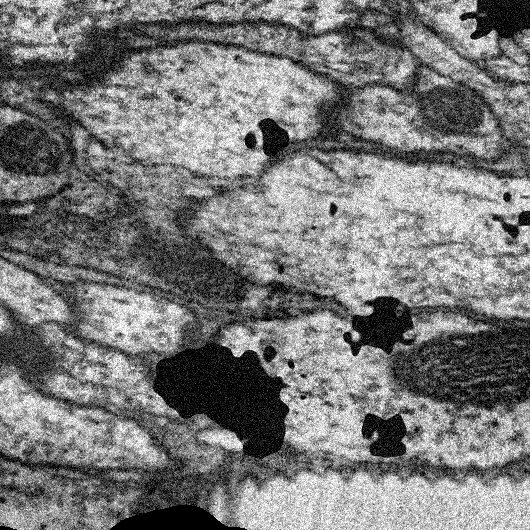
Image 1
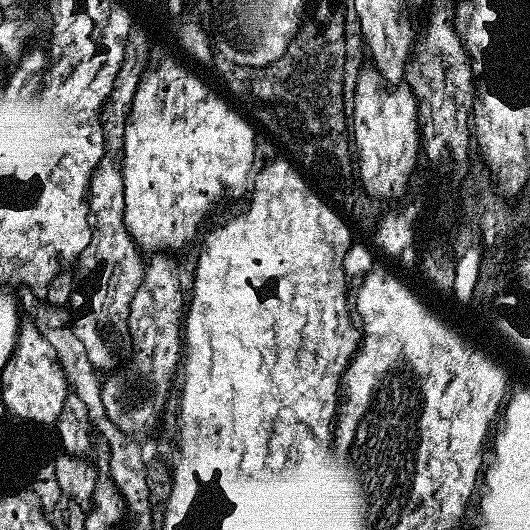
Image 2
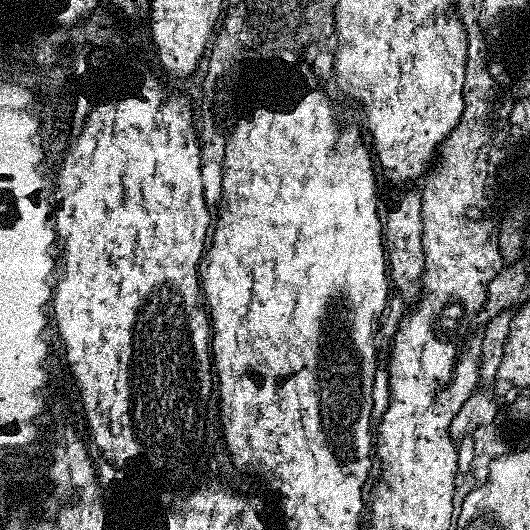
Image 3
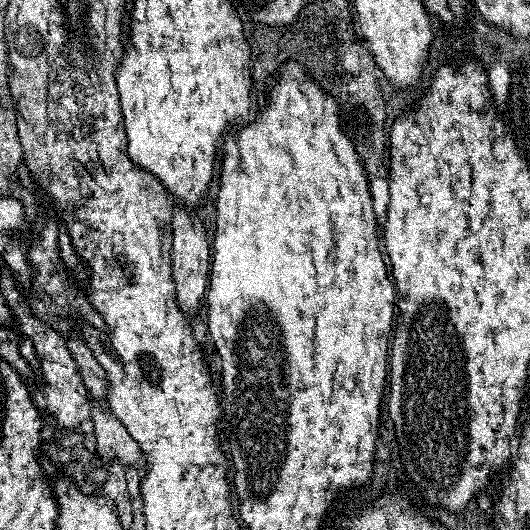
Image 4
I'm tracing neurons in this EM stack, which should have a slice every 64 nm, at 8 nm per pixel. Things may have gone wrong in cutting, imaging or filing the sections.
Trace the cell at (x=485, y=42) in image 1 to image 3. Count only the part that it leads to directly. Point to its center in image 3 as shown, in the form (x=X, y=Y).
(x=528, y=353)

